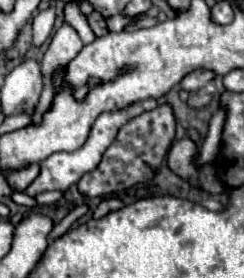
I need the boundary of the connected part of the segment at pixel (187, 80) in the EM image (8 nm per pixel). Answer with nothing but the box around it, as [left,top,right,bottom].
[180,70,214,92]

